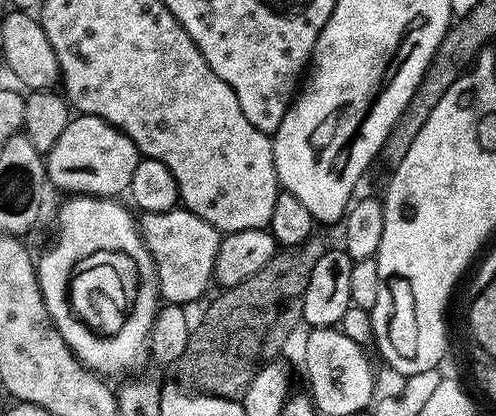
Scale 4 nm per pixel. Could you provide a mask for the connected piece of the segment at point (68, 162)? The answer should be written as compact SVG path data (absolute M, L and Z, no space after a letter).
M76 115L65 126L61 133L61 138L57 138L57 143L53 150L45 154L47 166L47 178L52 189L60 188L63 194L73 196L105 196L108 198L119 198L130 189L133 182L133 170L137 170L141 153L137 145L121 130L117 130L107 120L102 120L96 116Z

